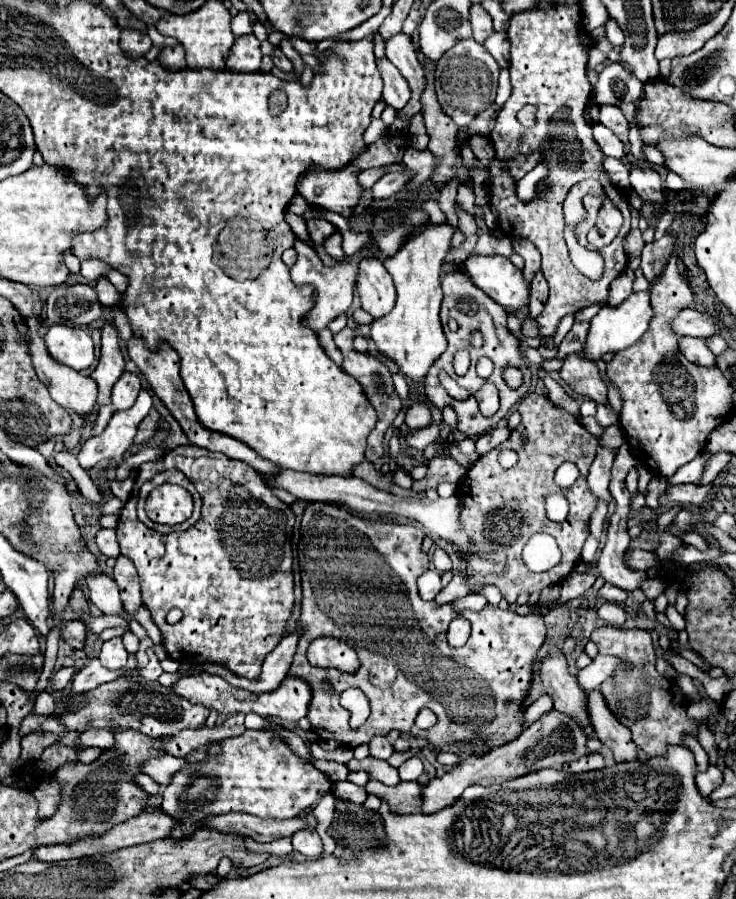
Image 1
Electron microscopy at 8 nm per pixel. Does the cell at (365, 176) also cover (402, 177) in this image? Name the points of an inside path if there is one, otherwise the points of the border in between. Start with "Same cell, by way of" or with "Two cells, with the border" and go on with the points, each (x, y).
Two cells, with the border (370, 186), (376, 184), (384, 175), (387, 175), (390, 171)

